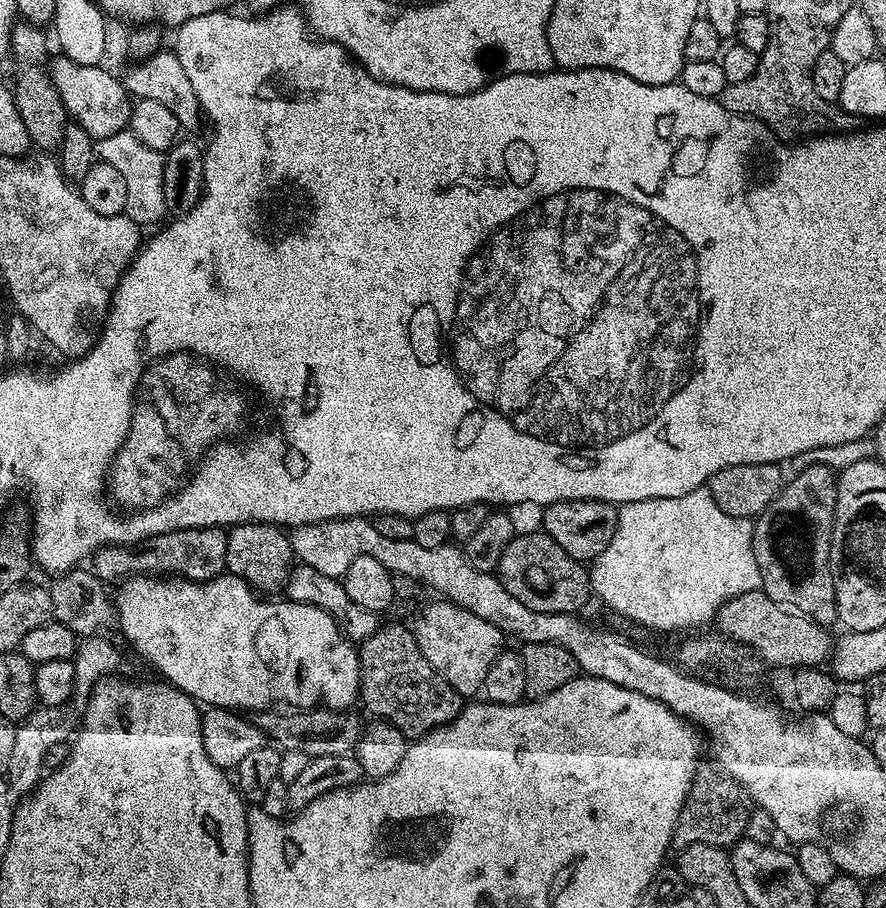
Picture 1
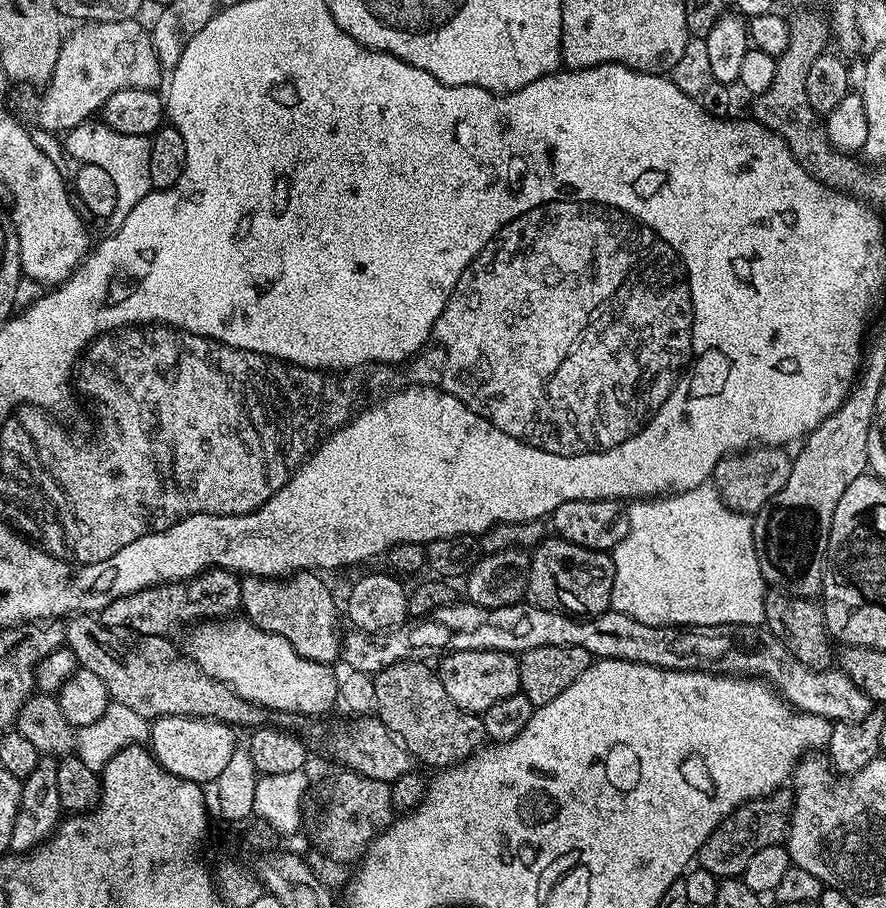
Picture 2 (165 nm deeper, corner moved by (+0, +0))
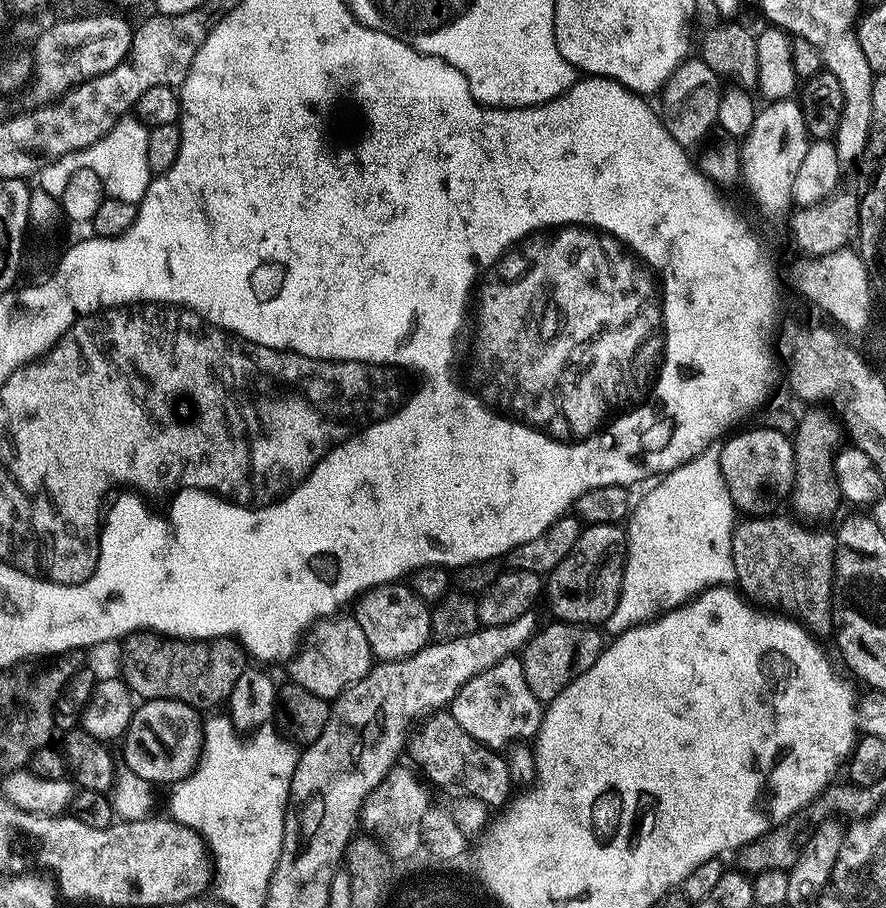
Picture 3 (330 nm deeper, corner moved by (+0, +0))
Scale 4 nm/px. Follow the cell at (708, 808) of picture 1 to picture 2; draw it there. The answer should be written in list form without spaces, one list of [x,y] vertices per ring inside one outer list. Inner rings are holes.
[[[785,786],[769,796],[751,800],[738,806],[726,819],[702,842],[698,857],[699,867],[710,870],[717,878],[743,877],[750,858],[763,847],[783,845],[788,839],[788,827],[792,821],[792,807],[796,801],[793,789]]]

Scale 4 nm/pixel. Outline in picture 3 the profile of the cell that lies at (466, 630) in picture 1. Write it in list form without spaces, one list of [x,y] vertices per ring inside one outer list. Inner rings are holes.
[[[515,655],[502,658],[502,662],[470,678],[470,682],[456,692],[450,711],[454,722],[458,722],[470,738],[488,748],[504,750],[511,742],[528,742],[535,737],[540,728],[542,702],[530,694],[530,686],[526,686],[524,661]]]

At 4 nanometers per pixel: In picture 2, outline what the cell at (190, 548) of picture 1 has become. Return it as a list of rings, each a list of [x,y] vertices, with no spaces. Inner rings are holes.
[[[206,568],[189,580],[158,584],[154,588],[143,588],[134,594],[112,600],[98,614],[107,628],[121,630],[132,627],[141,637],[167,637],[168,632],[180,628],[183,624],[203,622],[213,618],[228,618],[241,611],[241,577],[228,568]],[[192,620],[192,621],[191,621]]]

